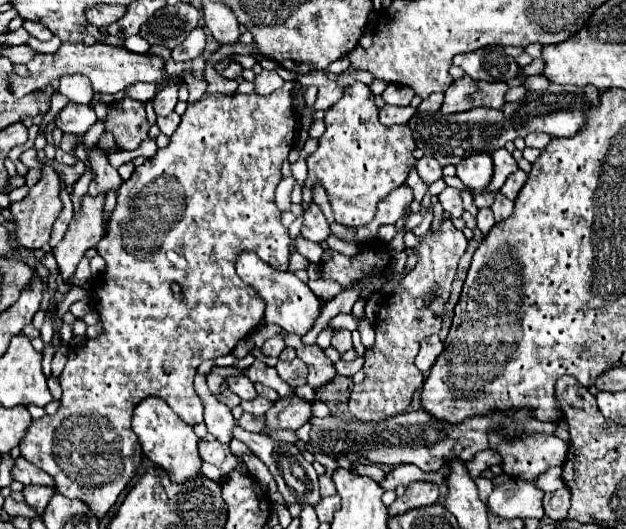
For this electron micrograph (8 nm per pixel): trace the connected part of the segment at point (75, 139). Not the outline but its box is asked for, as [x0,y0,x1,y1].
[60,134,84,154]

